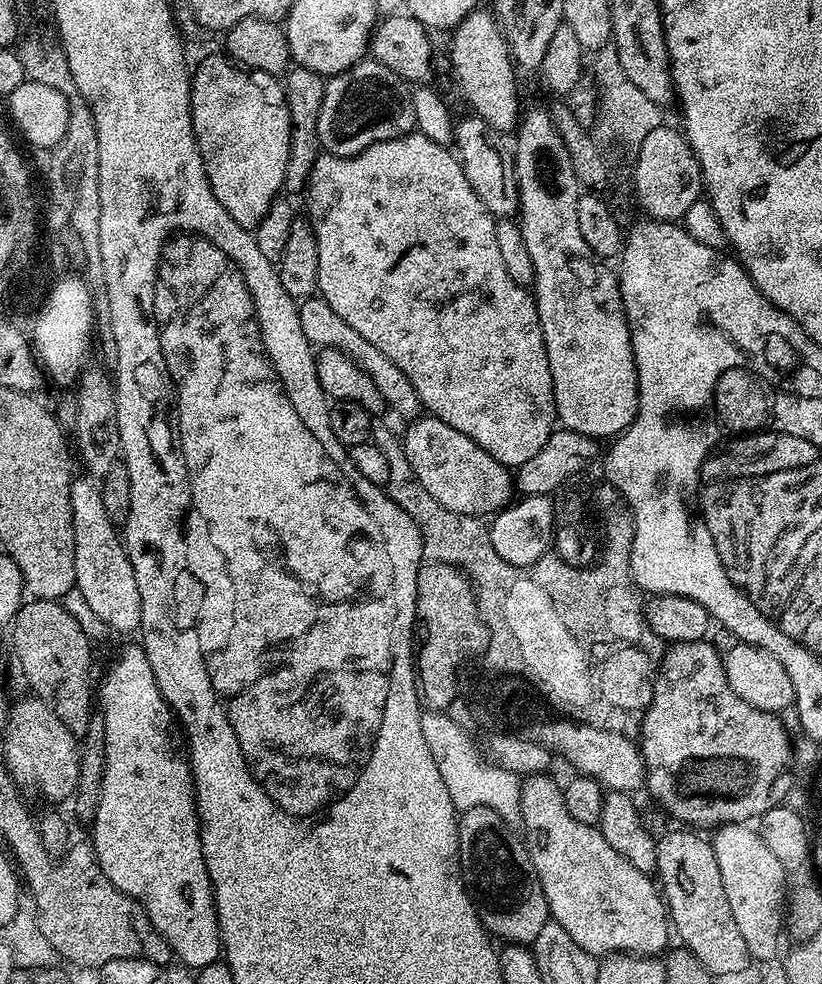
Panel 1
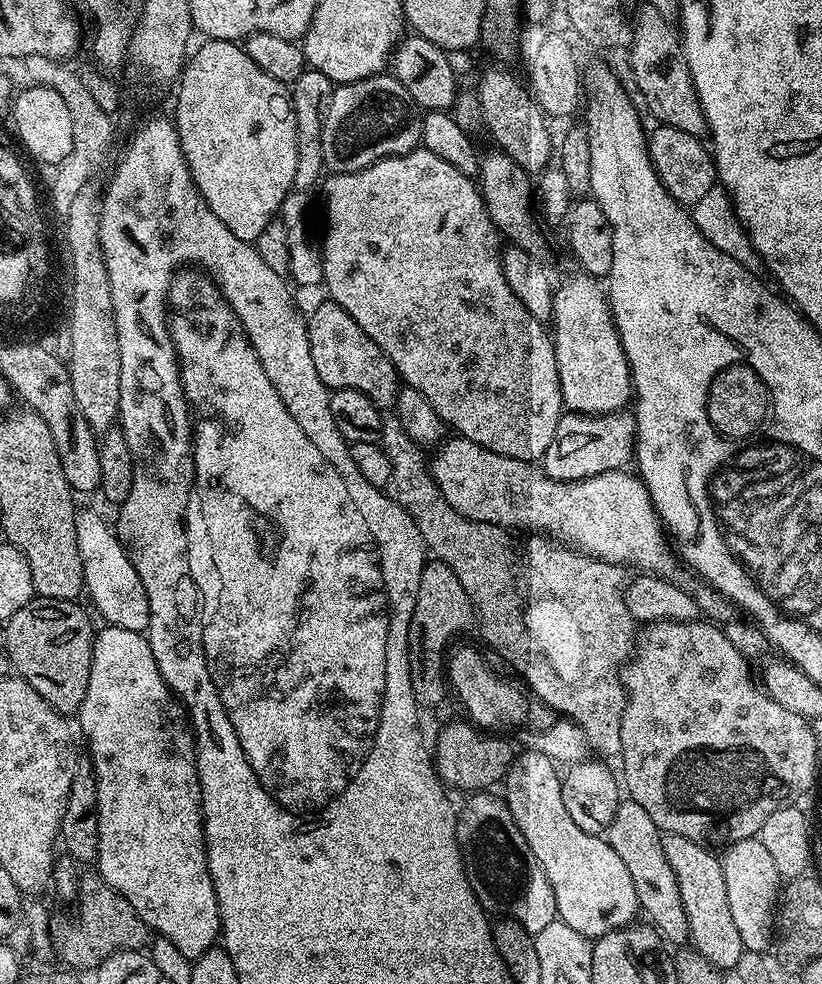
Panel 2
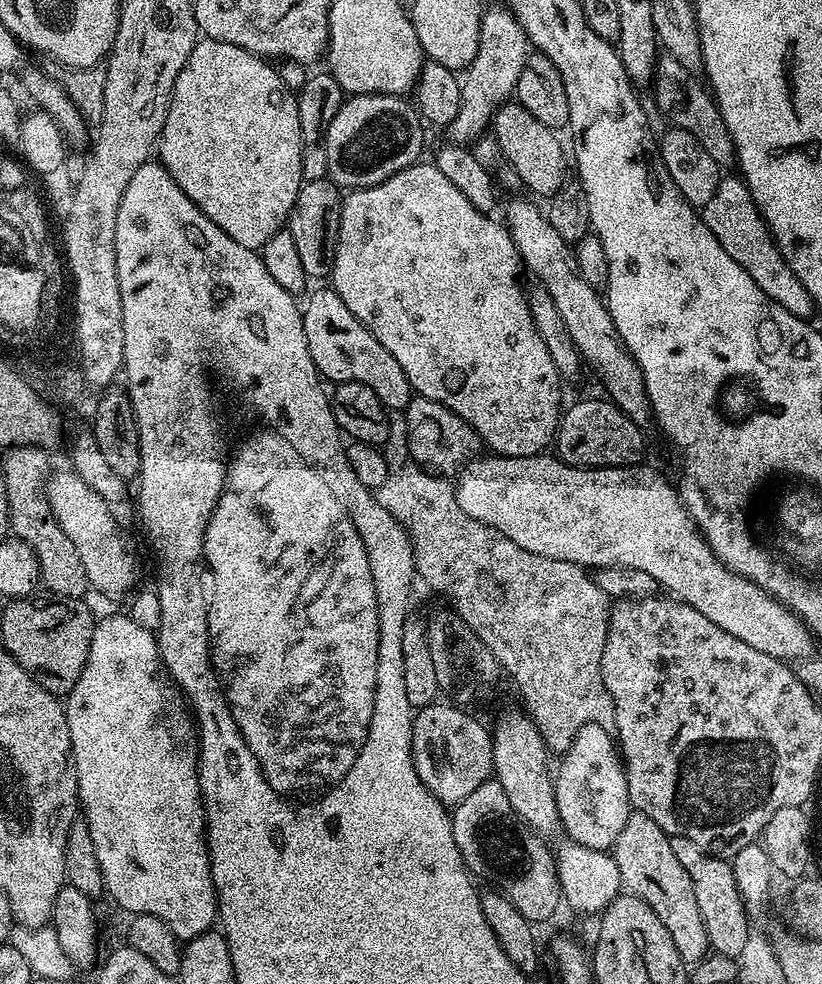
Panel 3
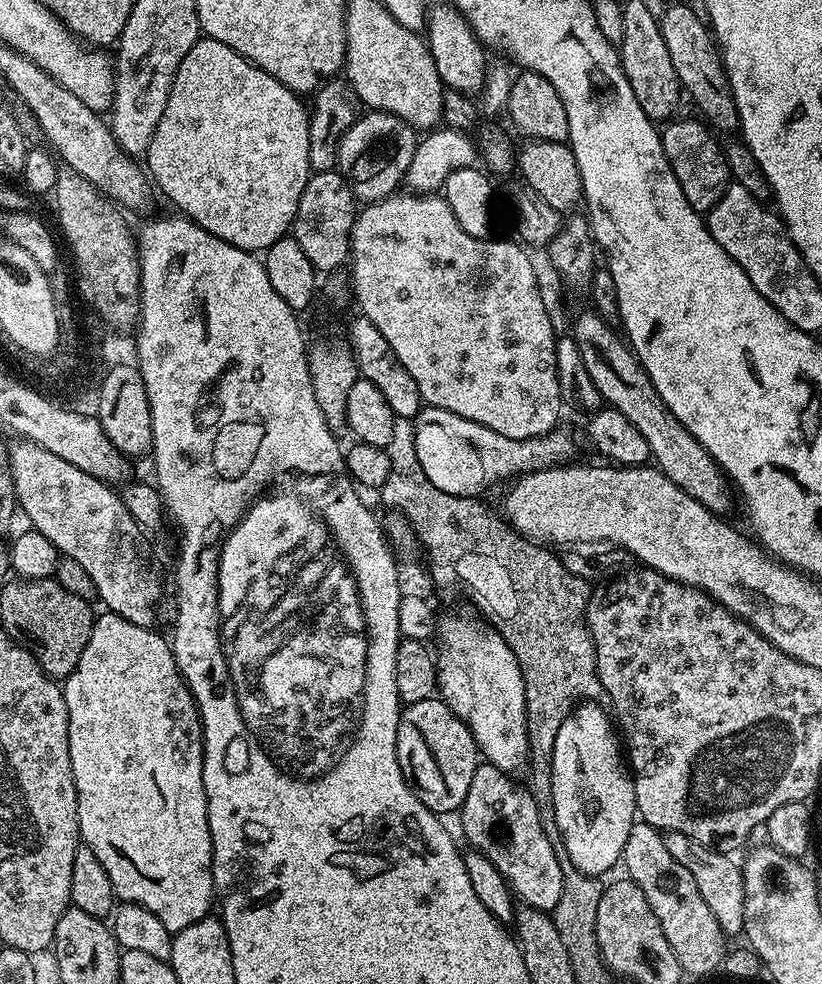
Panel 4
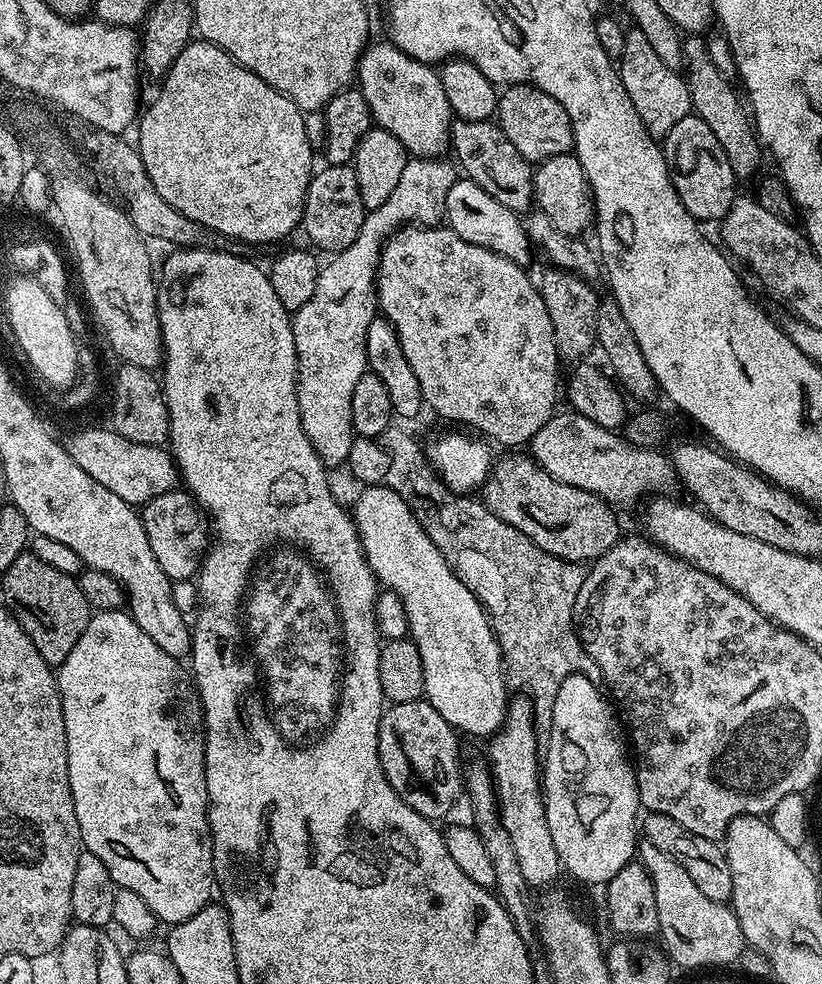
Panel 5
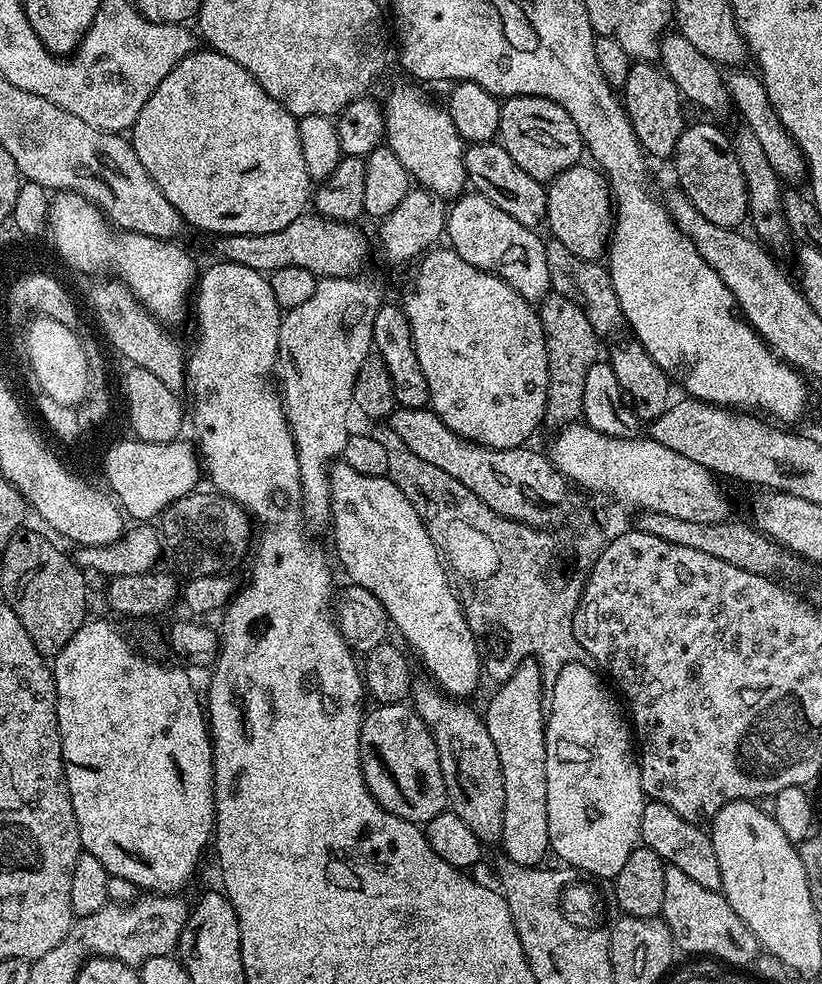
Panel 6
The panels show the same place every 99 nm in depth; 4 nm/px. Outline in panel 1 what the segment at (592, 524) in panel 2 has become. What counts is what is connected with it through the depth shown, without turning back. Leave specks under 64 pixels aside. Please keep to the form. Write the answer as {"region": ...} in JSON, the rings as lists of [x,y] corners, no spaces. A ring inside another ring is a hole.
{"region":[[[431,414],[421,415],[405,428],[408,429],[404,436],[402,432],[402,443],[410,470],[414,470],[418,482],[426,486],[426,494],[430,494],[434,502],[446,510],[477,518],[495,514],[509,505],[514,496],[513,473],[490,458],[490,454],[466,438],[466,434],[454,430],[454,426],[446,426],[446,422]]]}

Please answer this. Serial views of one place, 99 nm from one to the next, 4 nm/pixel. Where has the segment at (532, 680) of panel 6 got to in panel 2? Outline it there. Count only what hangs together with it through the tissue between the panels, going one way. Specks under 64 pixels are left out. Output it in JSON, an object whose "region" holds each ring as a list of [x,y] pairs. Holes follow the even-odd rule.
{"region":[[[481,790],[469,795],[464,809],[459,809],[456,841],[464,859],[464,872],[485,912],[497,912],[497,917],[518,922],[527,932],[535,934],[546,930],[546,926],[558,918],[554,890],[550,878],[546,878],[546,870],[542,870],[538,858],[534,858],[534,850],[526,846],[526,838],[522,838],[522,830],[518,830],[508,805],[499,795],[492,794]]]}

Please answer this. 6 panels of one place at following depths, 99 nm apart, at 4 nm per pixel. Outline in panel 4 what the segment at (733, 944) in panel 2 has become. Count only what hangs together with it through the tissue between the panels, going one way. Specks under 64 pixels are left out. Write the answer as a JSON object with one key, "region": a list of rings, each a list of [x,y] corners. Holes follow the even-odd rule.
{"region":[[[664,832],[666,850],[694,877],[698,882],[698,890],[706,906],[718,918],[718,926],[722,926],[725,937],[740,936],[744,931],[744,915],[746,914],[746,890],[744,889],[744,873],[741,865],[732,861],[731,855],[718,852],[714,848],[702,846],[702,842],[694,842],[694,838],[686,838],[681,832]]]}

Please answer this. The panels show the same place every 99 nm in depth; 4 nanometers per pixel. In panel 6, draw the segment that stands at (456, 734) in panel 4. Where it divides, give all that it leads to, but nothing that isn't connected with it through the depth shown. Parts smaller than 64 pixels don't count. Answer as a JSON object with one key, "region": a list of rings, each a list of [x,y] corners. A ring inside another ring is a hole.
{"region":[[[407,703],[380,704],[365,715],[360,731],[360,761],[366,786],[374,799],[390,814],[398,814],[398,818],[406,818],[411,824],[423,826],[449,807],[446,782],[438,762],[438,746],[434,746],[434,738],[426,722],[422,722],[416,709]]]}

